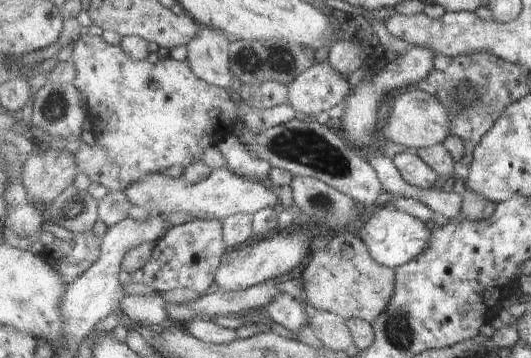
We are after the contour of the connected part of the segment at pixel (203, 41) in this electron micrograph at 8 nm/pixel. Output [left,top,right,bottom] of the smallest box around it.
[186,26,234,90]

